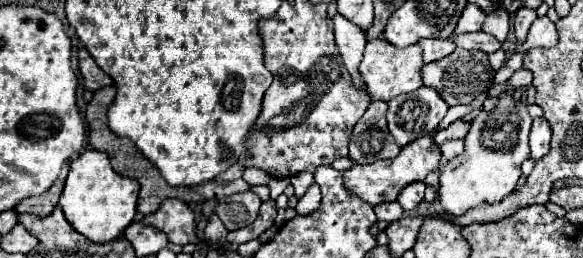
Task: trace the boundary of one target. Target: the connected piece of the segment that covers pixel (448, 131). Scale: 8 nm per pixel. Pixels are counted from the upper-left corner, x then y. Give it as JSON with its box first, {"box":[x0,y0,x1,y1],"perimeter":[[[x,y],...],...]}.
{"box":[434,121,470,145],"perimeter":[[[454,121],[454,123],[448,125],[446,129],[438,131],[438,133],[434,135],[434,141],[436,141],[436,145],[442,145],[442,143],[448,141],[448,139],[464,139],[466,133],[468,133],[468,127],[470,127],[470,123],[466,123],[466,121]]]}

